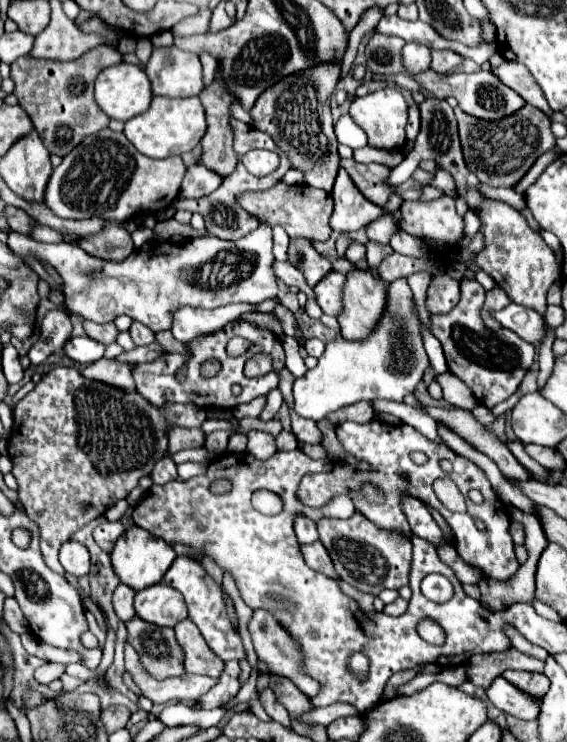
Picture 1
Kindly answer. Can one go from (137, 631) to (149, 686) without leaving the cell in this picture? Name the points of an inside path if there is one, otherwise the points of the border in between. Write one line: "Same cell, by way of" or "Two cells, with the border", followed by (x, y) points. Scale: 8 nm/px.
Two cells, with the border (128, 642), (139, 654), (139, 660), (141, 660), (143, 669), (147, 670), (153, 678), (162, 680), (185, 673)

